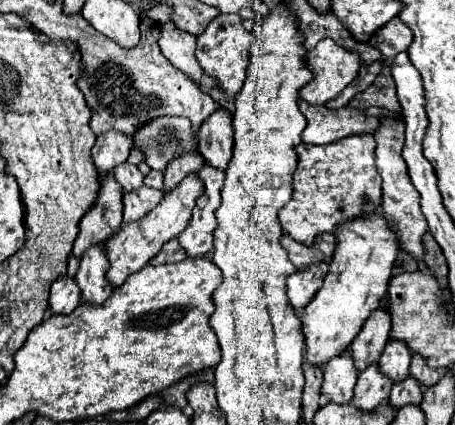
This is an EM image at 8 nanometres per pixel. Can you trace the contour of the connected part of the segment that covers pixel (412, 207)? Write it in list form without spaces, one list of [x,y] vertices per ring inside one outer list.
[[[380,118],[380,120],[382,120],[382,126],[374,132],[374,138],[376,138],[376,168],[384,180],[382,182],[382,192],[384,192],[382,212],[384,212],[388,226],[398,236],[400,248],[406,250],[418,262],[420,270],[428,270],[428,266],[424,264],[424,240],[422,240],[424,234],[428,232],[428,224],[420,212],[418,190],[412,188],[406,162],[402,160],[402,154],[400,154],[402,144],[404,144],[404,124],[402,120],[392,120],[392,118]]]

